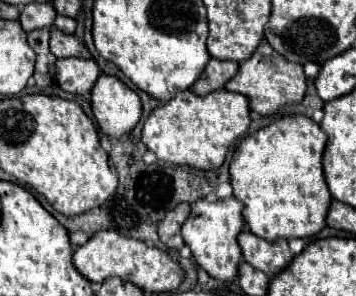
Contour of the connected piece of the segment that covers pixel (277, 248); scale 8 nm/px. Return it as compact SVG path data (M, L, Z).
M248 230L240 234L238 242L242 246L244 260L256 270L268 274L268 278L284 272L294 258L288 242L264 242L264 238L254 236Z

